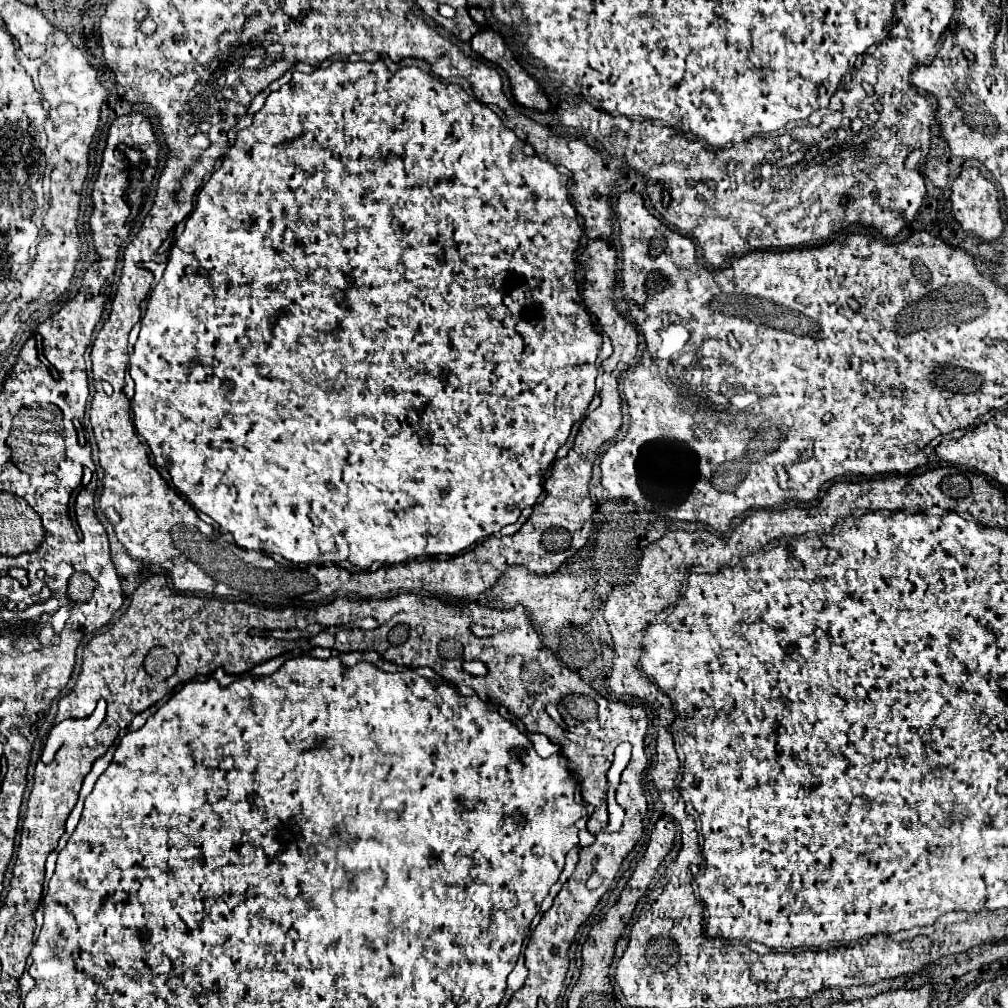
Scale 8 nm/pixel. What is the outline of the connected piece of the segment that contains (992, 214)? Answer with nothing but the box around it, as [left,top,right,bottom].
[952,169,1004,241]

